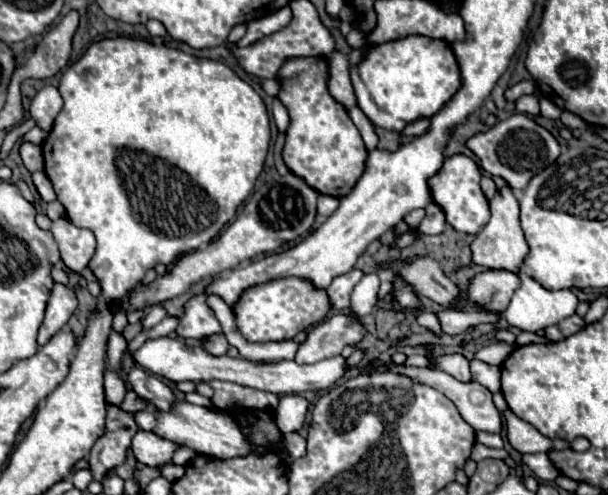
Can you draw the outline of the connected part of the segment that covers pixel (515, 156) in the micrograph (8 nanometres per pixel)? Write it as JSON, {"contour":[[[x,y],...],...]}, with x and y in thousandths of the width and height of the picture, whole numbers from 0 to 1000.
{"contour":[[[845,228],[842,236],[816,248],[809,261],[780,273],[770,281],[770,297],[786,313],[803,354],[826,358],[842,382],[862,382],[882,349],[898,341],[921,313],[914,277],[862,228]]]}

